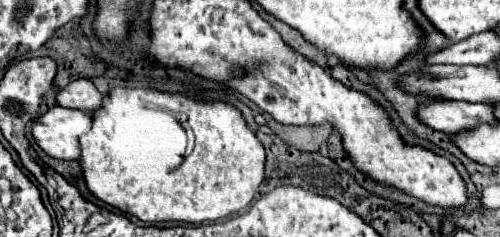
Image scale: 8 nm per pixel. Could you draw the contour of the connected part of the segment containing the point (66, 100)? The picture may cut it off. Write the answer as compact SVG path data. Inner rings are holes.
M78 78L70 82L64 90L58 92L56 100L60 106L78 108L82 112L94 112L98 106L102 106L102 94L90 78Z

